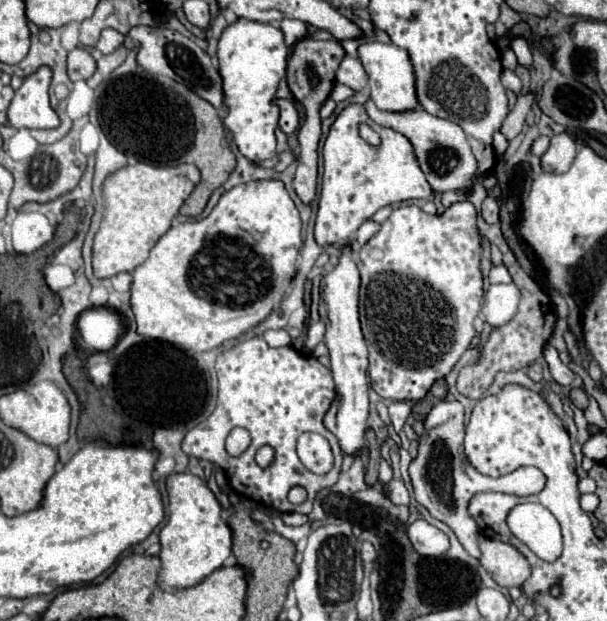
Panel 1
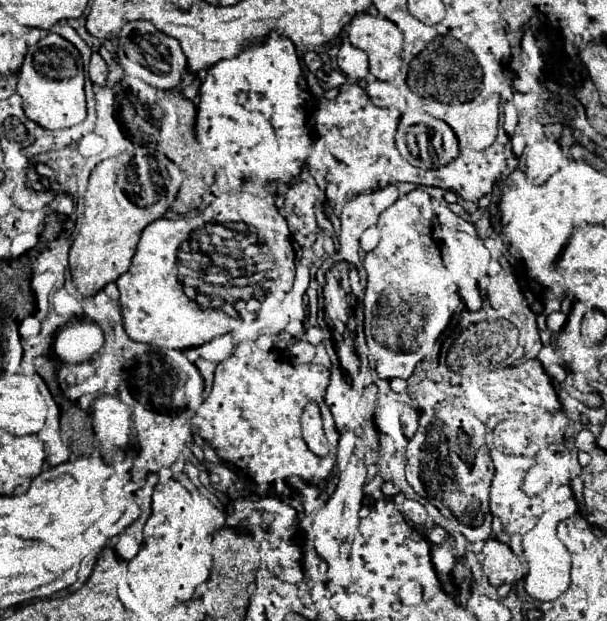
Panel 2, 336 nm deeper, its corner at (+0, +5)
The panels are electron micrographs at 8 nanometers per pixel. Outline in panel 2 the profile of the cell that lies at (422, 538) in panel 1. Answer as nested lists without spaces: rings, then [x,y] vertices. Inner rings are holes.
[[[406,499],[406,503],[400,507],[400,511],[404,513],[404,517],[416,525],[424,525],[426,523],[426,509],[422,507],[422,503],[418,501],[412,501],[412,499]]]

